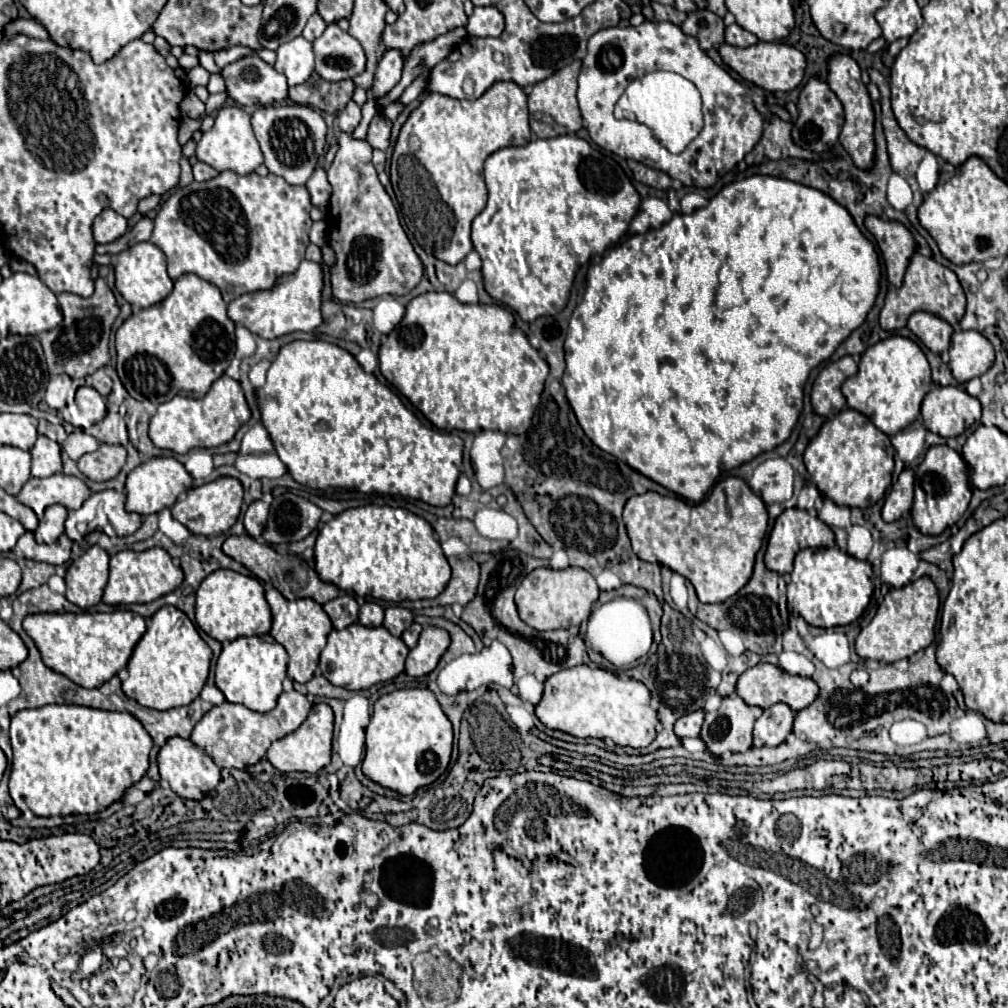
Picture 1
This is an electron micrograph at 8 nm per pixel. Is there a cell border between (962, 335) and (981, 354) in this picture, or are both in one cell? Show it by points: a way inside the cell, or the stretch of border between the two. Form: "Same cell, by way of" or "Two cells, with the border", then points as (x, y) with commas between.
Same cell, by way of (970, 347)

